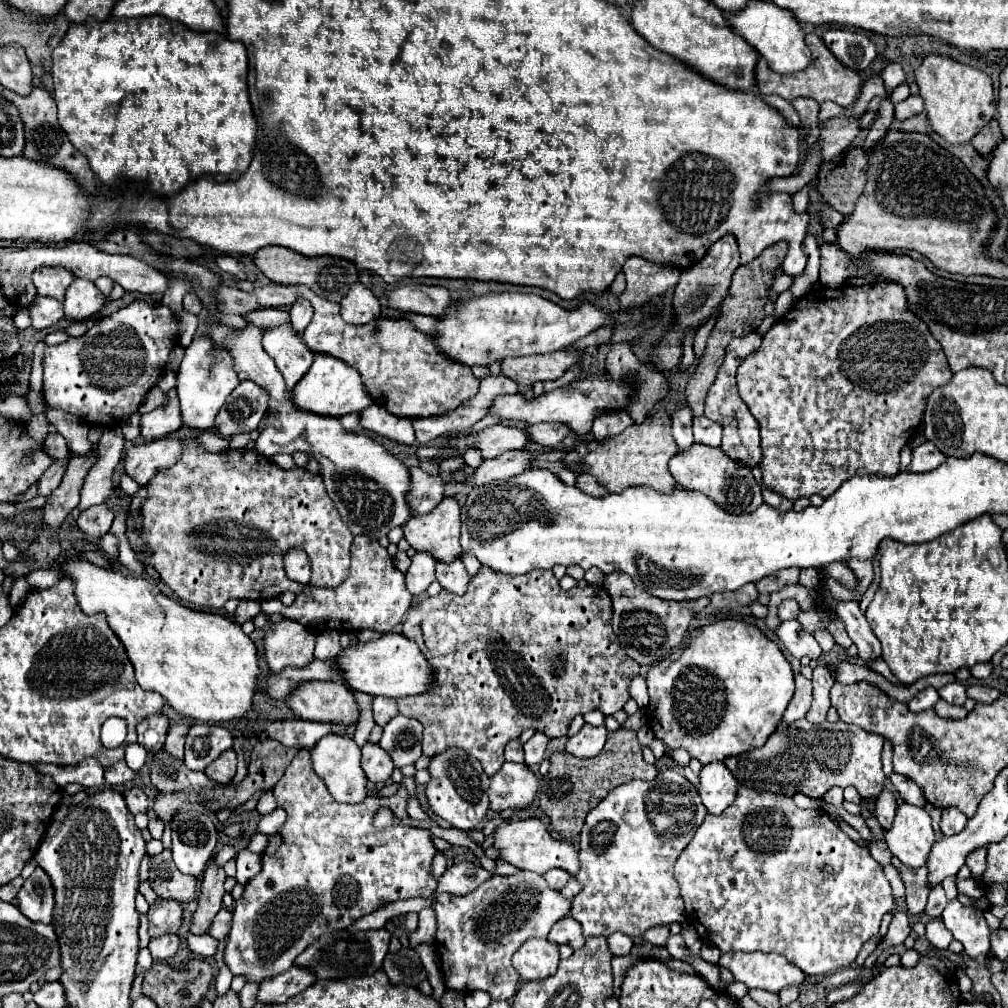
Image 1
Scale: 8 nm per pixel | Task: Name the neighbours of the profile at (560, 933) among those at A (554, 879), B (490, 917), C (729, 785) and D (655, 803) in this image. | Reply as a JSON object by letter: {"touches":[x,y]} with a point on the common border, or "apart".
{"A":"apart","B":{"touches":[555,923]},"C":"apart","D":{"touches":[579,923]}}

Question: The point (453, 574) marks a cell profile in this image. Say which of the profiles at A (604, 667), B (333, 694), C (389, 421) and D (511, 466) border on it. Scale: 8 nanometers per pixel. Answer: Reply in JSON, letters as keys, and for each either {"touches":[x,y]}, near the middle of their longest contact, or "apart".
{"A":{"touches":[456,593]},"B":"apart","C":"apart","D":"apart"}

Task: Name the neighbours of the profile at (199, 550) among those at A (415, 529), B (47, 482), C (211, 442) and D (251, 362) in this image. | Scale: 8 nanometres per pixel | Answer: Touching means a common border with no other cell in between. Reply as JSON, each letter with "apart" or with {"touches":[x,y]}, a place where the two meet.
{"A":"apart","B":"apart","C":{"touches":[207,449]},"D":{"touches":[337,511]}}

